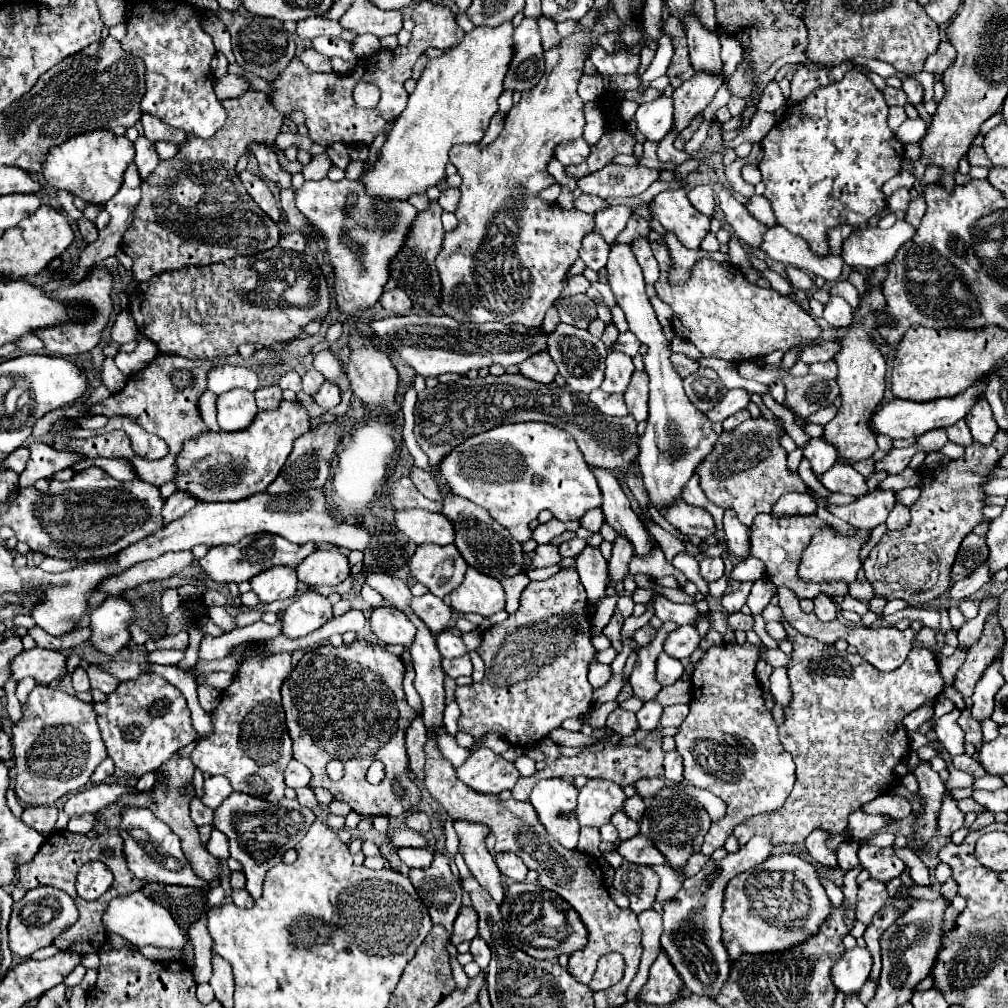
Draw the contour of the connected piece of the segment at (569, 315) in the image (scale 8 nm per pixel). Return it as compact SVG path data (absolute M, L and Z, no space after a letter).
M574 294L568 298L558 300L560 320L578 328L588 328L594 318L598 318L596 302L590 300L586 294Z

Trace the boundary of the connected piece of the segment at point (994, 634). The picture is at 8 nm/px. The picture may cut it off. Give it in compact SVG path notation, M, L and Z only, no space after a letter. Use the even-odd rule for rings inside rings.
M992 612L986 618L984 624L984 632L980 636L980 640L976 644L972 644L966 652L966 660L964 664L958 668L956 674L956 682L954 688L962 692L962 696L972 696L976 682L982 678L984 670L1002 654L1004 646L1004 634L1002 634L1002 626L998 622L998 614Z

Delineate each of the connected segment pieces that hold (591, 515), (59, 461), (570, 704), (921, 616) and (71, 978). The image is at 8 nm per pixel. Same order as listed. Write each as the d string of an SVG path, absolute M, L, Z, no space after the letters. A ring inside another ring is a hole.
M600 508L588 510L588 512L582 516L582 520L580 520L580 526L586 528L588 532L598 532L602 524L604 524L604 514L602 514Z
M32 442L30 450L32 450L32 456L28 460L28 466L20 474L20 488L32 486L40 478L50 478L54 472L64 470L86 458L84 454L76 454L76 452L52 450L52 446L42 442Z
M562 570L544 582L530 582L522 596L520 608L502 624L488 628L482 634L478 654L486 664L486 676L478 684L456 686L456 702L462 710L458 728L474 738L486 732L498 732L512 746L526 748L558 728L566 718L584 716L592 710L592 684L588 682L588 666L598 650L592 646L592 612L586 602L586 590L574 570Z
M905 608L891 615L884 615L883 617L893 626L897 621L906 618L910 622L921 621L924 626L933 628L936 633L939 632L940 628L940 614L936 610L930 608Z
M78 964L68 976L66 976L66 980L64 980L64 984L66 986L78 986L80 982L82 982L82 978L84 978L84 974L86 974L86 968L82 966L82 964Z

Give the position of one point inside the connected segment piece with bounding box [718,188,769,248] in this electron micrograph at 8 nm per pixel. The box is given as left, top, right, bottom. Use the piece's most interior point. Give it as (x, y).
(748, 229)

